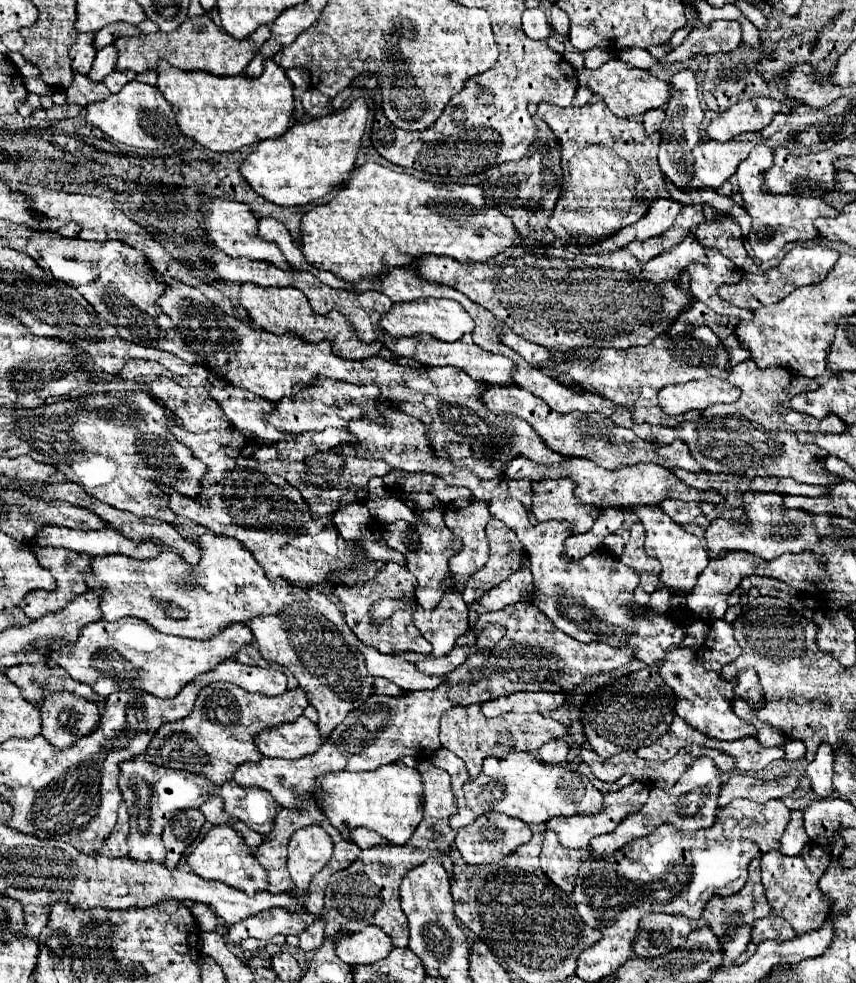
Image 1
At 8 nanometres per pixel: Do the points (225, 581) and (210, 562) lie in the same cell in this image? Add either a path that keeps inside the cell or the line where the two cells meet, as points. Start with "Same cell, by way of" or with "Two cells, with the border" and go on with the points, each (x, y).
Same cell, by way of (224, 581)

